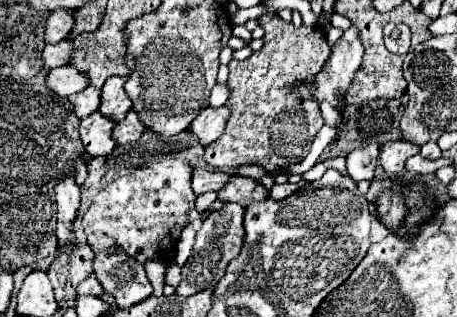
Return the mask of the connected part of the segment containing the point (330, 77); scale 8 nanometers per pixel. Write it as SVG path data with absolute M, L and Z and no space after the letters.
M351 26L343 38L335 44L329 62L325 64L325 70L321 70L313 82L307 84L299 84L299 92L301 96L315 96L317 102L327 100L331 106L339 108L339 100L335 98L335 92L347 92L347 88L351 86L351 76L355 76L355 72L361 66L361 58L363 58L363 46L361 46L361 38L359 38L359 30L355 26Z

